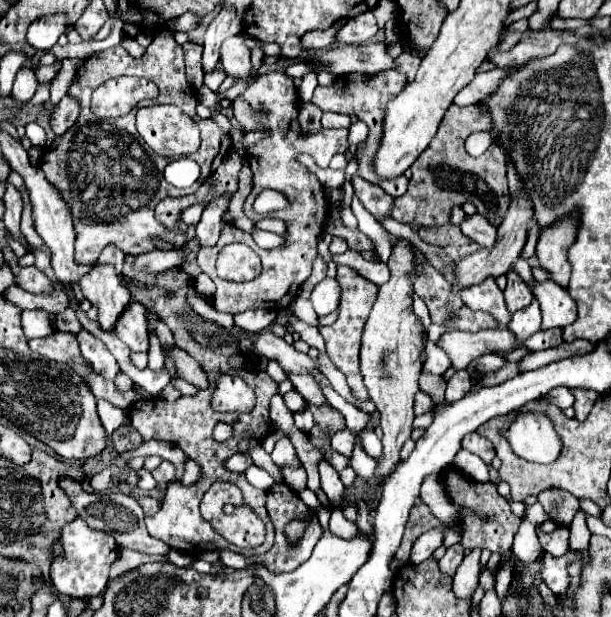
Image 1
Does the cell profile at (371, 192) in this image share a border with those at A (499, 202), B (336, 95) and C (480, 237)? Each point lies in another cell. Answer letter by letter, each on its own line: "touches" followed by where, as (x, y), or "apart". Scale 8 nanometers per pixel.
A: touches (392, 207)
B: touches (377, 184)
C: apart

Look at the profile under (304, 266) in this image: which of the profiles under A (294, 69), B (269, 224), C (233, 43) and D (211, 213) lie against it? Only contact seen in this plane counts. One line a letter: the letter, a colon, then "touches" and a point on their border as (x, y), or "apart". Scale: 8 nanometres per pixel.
A: touches (289, 75)
B: touches (281, 220)
C: touches (243, 91)
D: touches (217, 241)

